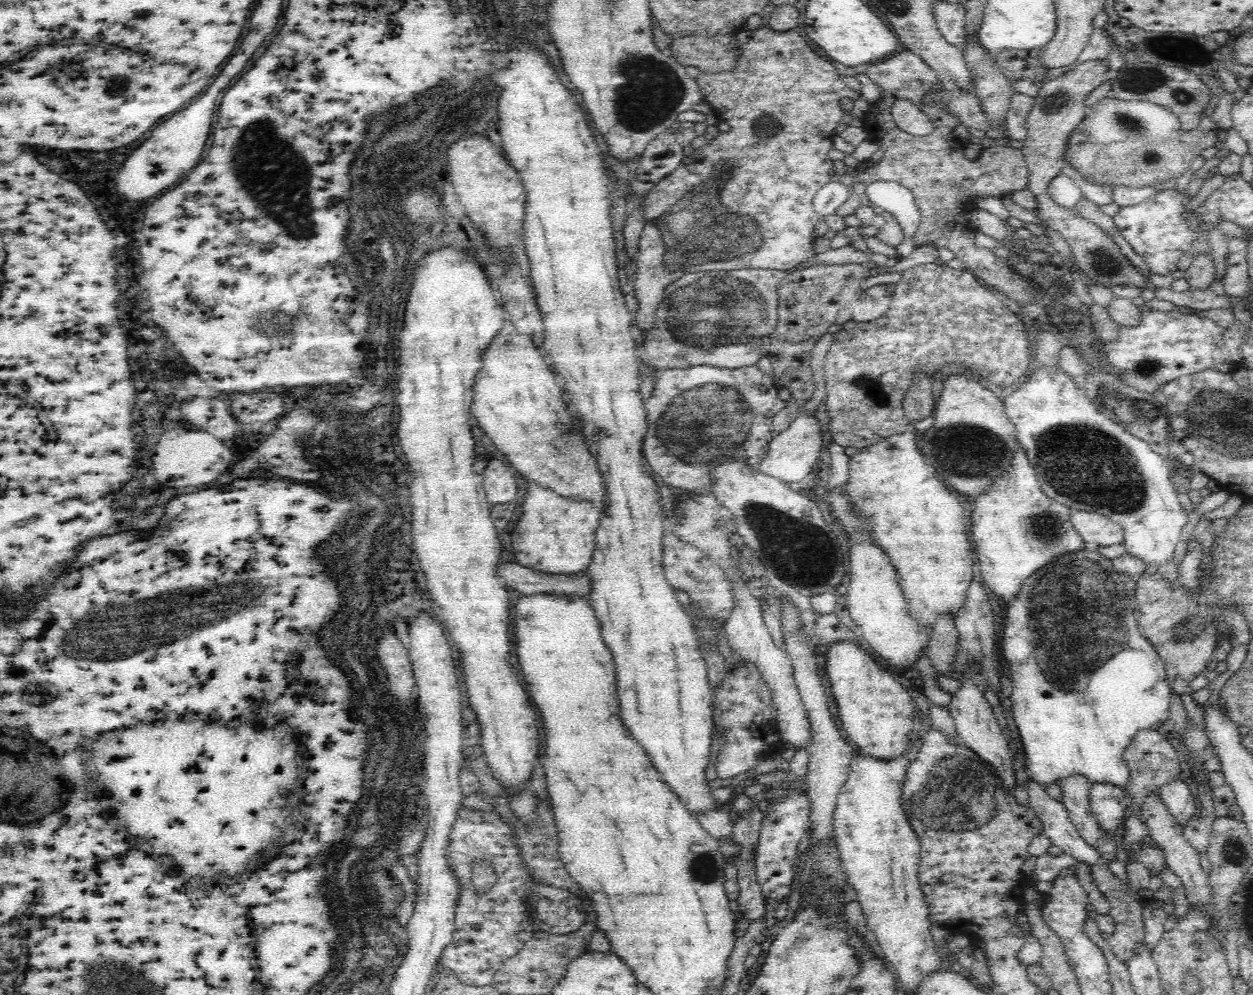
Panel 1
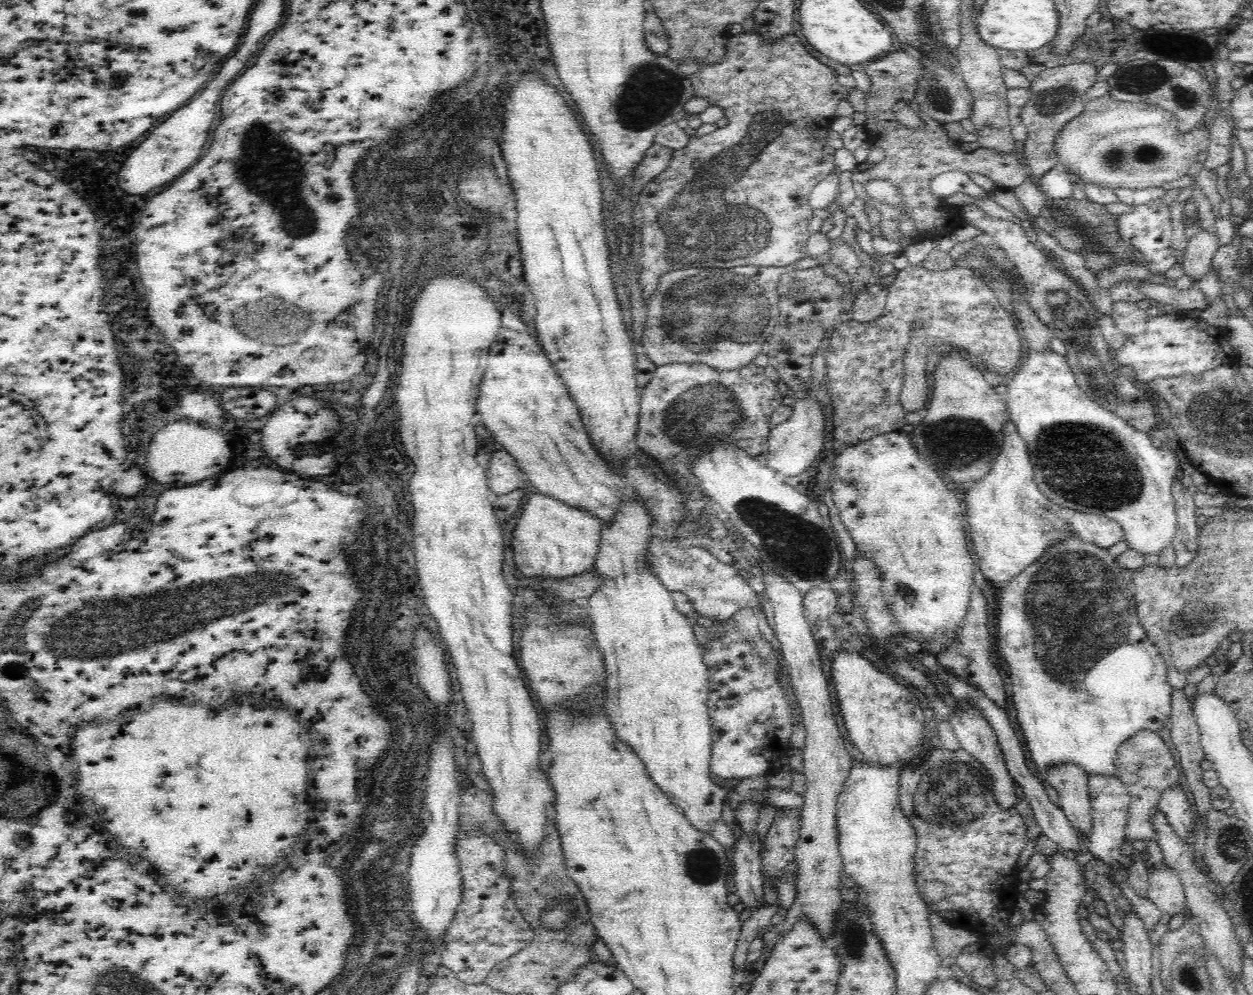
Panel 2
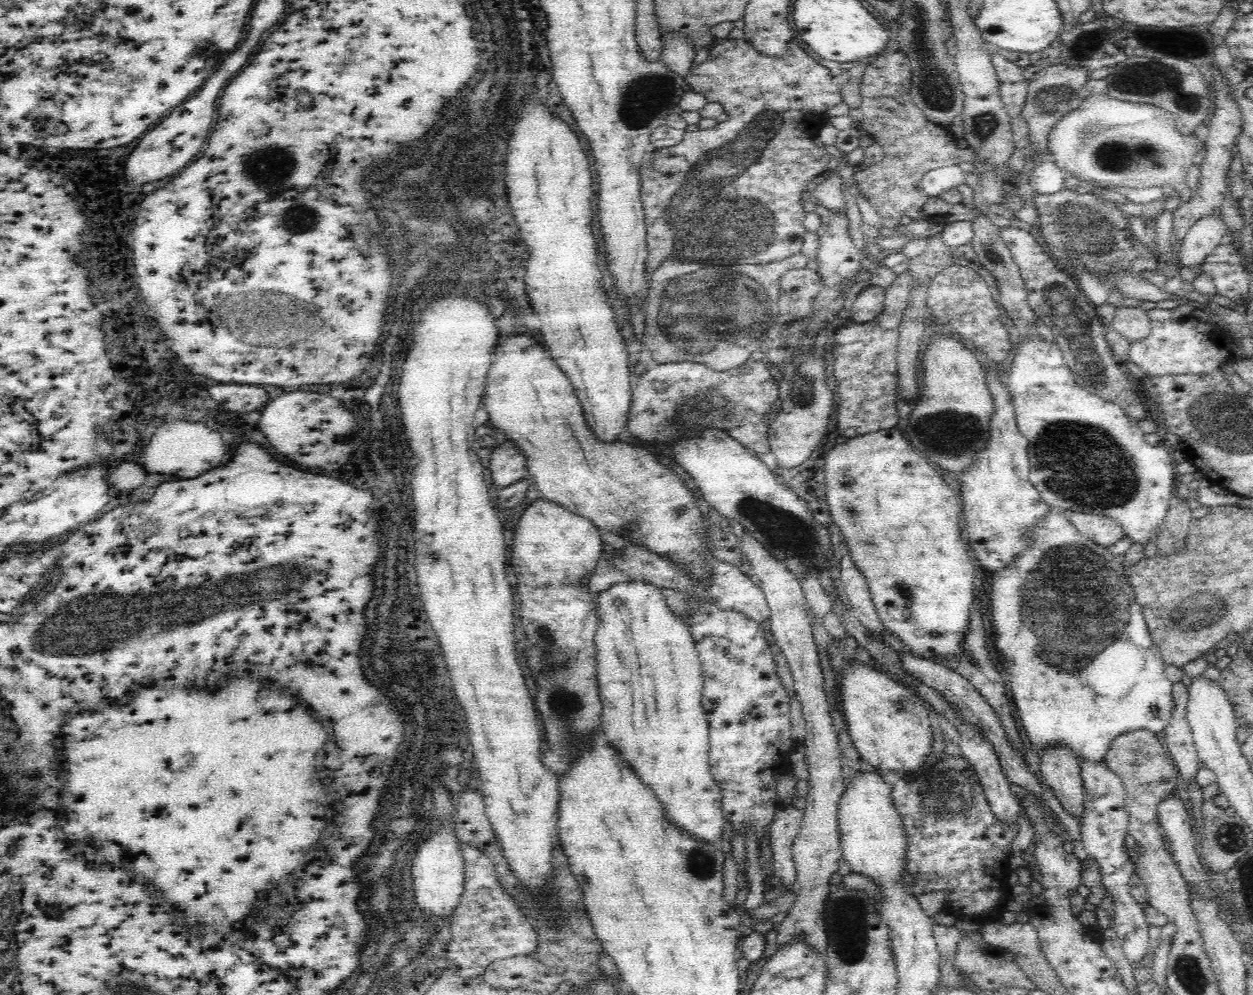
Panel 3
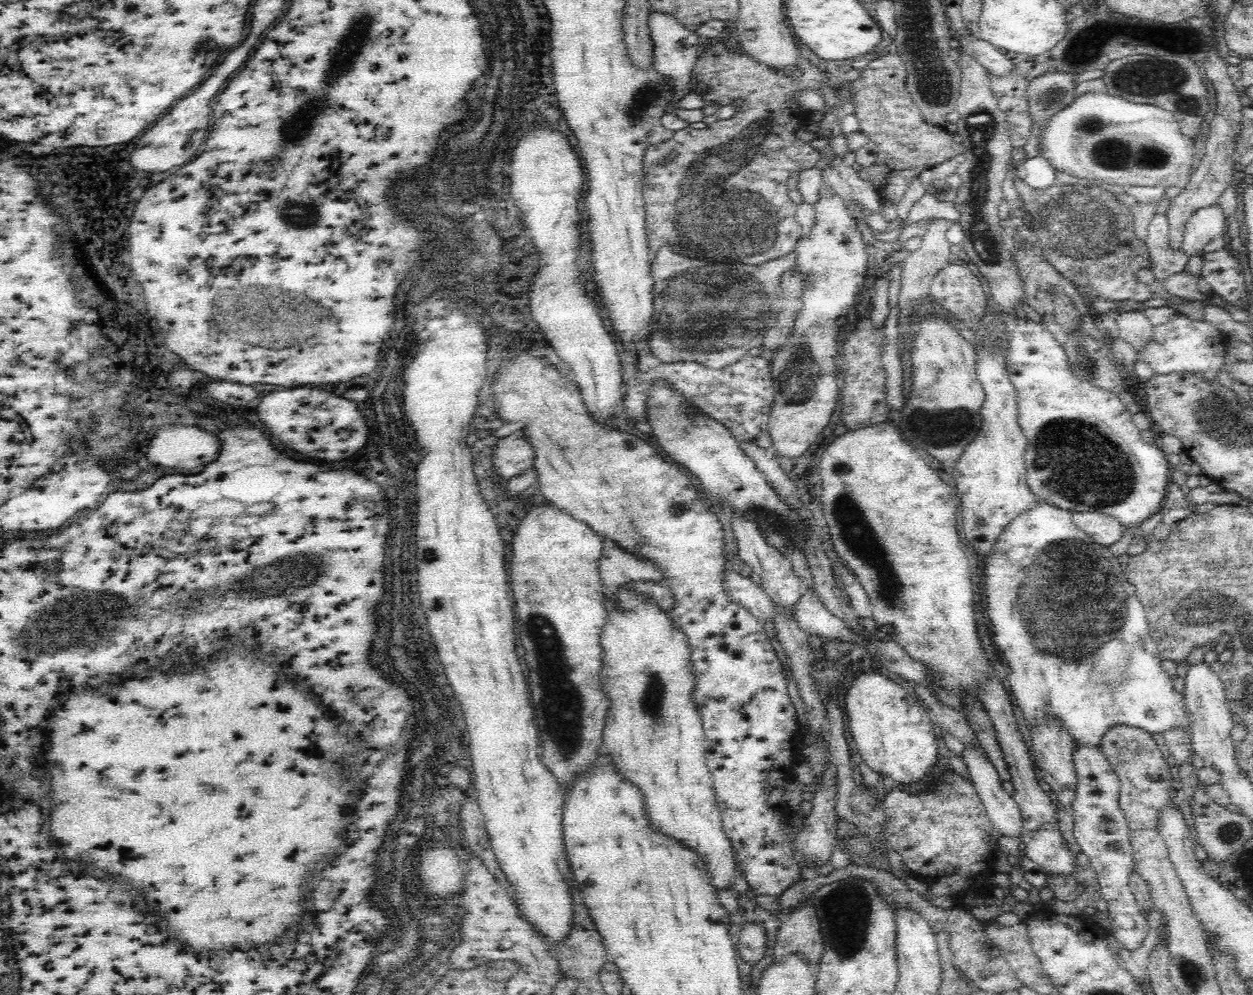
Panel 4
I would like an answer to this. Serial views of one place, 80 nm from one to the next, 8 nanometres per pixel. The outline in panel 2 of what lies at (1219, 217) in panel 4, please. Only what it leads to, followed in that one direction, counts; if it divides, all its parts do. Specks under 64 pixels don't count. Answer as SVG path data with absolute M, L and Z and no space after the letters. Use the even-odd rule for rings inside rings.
M1202 229L1198 235L1192 237L1186 246L1186 256L1184 256L1184 274L1189 276L1192 284L1198 284L1208 273L1212 271L1212 263L1216 255L1219 240L1217 235Z

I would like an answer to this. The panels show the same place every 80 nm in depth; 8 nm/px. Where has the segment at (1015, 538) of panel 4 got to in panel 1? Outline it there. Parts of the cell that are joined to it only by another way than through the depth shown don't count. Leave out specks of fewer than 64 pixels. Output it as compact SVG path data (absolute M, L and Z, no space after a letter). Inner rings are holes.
M1096 550L1078 551L1054 559L1043 570L1029 576L1028 580L1025 580L1025 583L1020 587L1016 600L1010 605L1005 605L1005 607L1006 625L1004 626L1002 642L998 648L1000 648L1005 659L1008 660L1012 671L1011 714L1019 731L1022 750L1024 750L1022 753L1023 766L1021 767L1024 775L1032 778L1032 781L1044 788L1051 784L1062 784L1062 781L1068 777L1082 775L1092 784L1114 784L1124 793L1128 793L1130 769L1128 763L1124 760L1124 751L1128 748L1136 732L1144 729L1157 730L1163 722L1169 719L1168 712L1172 688L1168 678L1169 670L1166 668L1165 662L1151 642L1142 635L1138 626L1137 607L1135 601L1126 595L1123 576L1116 573L1112 563L1104 559Z

